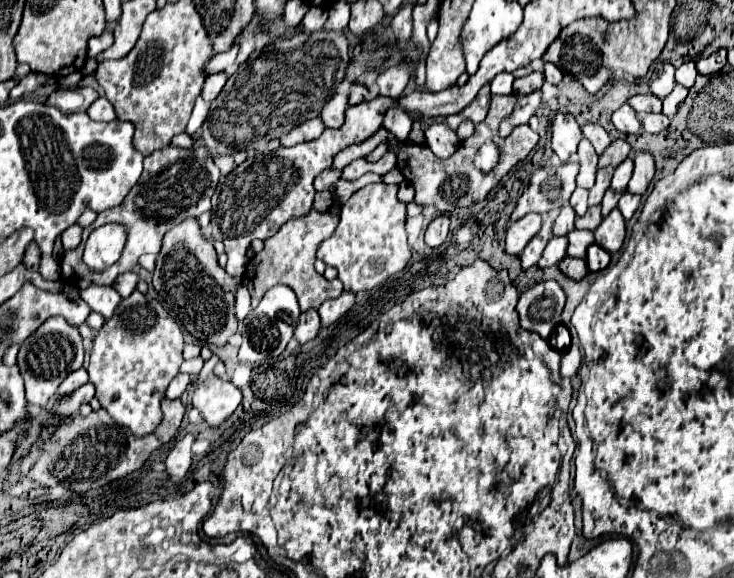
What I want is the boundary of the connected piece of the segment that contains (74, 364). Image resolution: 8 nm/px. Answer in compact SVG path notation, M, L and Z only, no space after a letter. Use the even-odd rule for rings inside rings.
M60 316L46 320L32 336L28 336L28 340L24 340L18 352L18 368L24 378L28 404L46 408L56 398L56 390L62 384L62 380L70 372L76 372L82 366L82 358L84 358L84 348L78 328L68 324Z

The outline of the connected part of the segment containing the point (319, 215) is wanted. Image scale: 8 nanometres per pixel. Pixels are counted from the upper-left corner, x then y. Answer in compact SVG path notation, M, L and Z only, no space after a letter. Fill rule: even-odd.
M310 210L304 218L294 218L294 220L286 222L278 234L268 238L264 242L264 250L252 258L252 268L248 262L248 268L244 274L244 282L248 284L248 288L250 288L250 276L252 276L252 290L250 290L252 292L252 308L256 308L260 298L264 296L264 292L276 284L286 284L296 292L302 312L306 312L310 308L320 308L320 304L328 298L338 298L342 294L340 280L338 278L326 280L322 274L318 274L314 270L318 246L322 240L329 238L334 233L336 224L338 224L338 212Z

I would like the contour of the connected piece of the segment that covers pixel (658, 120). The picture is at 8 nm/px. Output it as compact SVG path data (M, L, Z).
M644 114L644 116L640 116L640 120L642 120L642 128L648 134L658 134L664 128L668 128L668 124L670 124L670 118L664 114Z

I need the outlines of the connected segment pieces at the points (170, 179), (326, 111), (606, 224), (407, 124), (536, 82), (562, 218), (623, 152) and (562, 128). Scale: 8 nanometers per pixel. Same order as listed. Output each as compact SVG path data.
M196 142L192 148L166 146L150 156L146 156L144 172L142 172L138 184L132 188L132 192L124 198L124 202L116 208L100 212L98 218L82 234L82 236L88 236L92 230L96 230L108 222L118 222L118 224L128 226L128 242L126 242L126 248L124 248L120 260L114 262L112 268L106 268L104 272L94 272L82 262L82 250L84 250L84 242L82 242L76 250L66 252L62 256L62 260L60 260L62 280L72 286L78 286L78 288L88 288L94 284L100 284L100 286L114 284L114 280L120 274L130 272L132 268L138 266L140 254L144 254L144 252L158 254L162 248L162 238L172 226L180 224L186 218L198 218L202 212L210 210L210 198L216 190L218 178L220 178L220 170L214 166L212 156L204 148L202 142Z
M334 96L320 112L326 128L340 128L344 124L344 110L348 106L348 96Z
M614 208L604 220L602 224L594 230L596 236L596 244L602 246L604 250L618 252L624 244L624 236L626 236L626 228L624 228L624 218L620 214L618 208Z
M392 108L384 116L384 128L388 132L392 132L396 140L406 142L408 140L408 134L410 134L410 128L412 128L412 118L406 112Z
M532 72L524 78L518 78L514 82L514 94L522 96L522 94L532 94L534 90L540 90L544 84L544 74L542 72Z
M566 204L562 206L554 226L552 226L552 234L554 236L566 236L566 232L574 230L574 220L576 220L576 212L572 212L572 206Z
M612 140L612 144L604 150L604 154L600 154L600 162L598 166L604 168L604 166L618 166L624 158L630 156L630 144L626 140Z
M556 114L552 124L552 150L560 158L560 162L568 162L570 154L576 152L580 140L582 140L582 128L574 120L572 114Z

